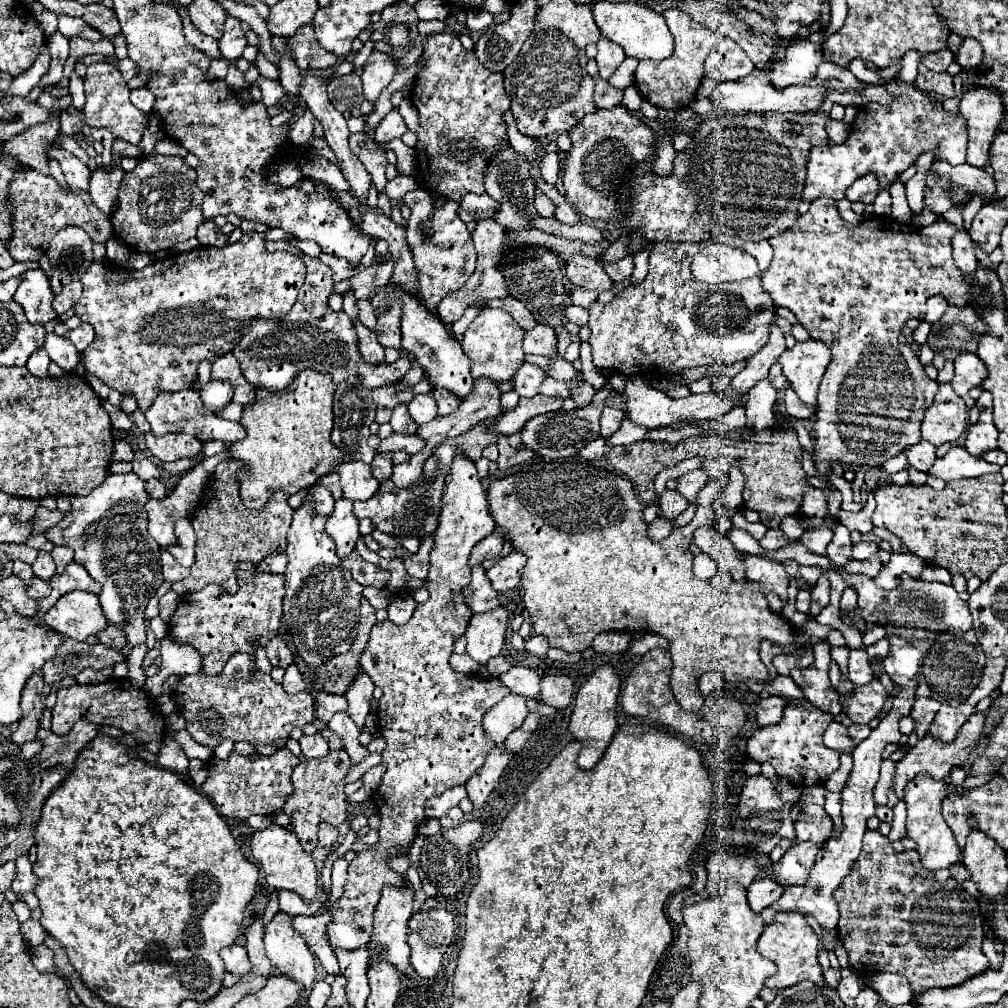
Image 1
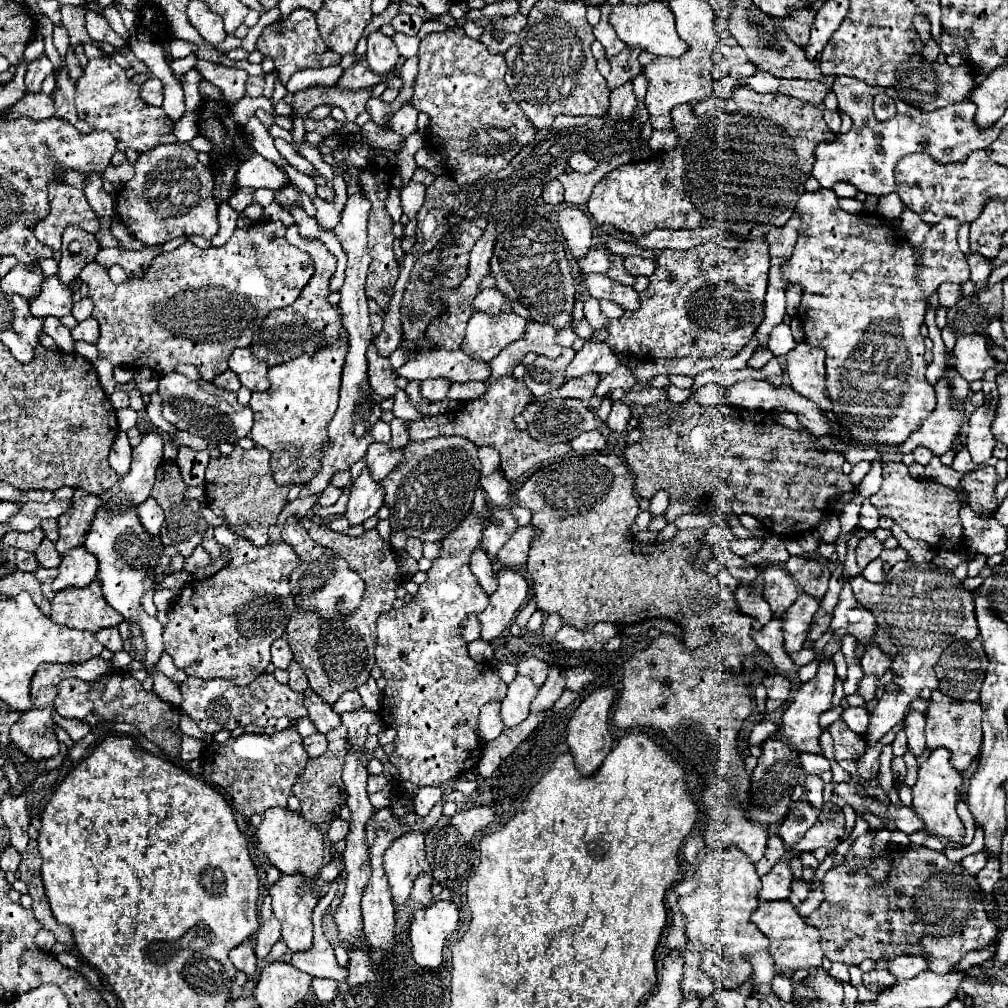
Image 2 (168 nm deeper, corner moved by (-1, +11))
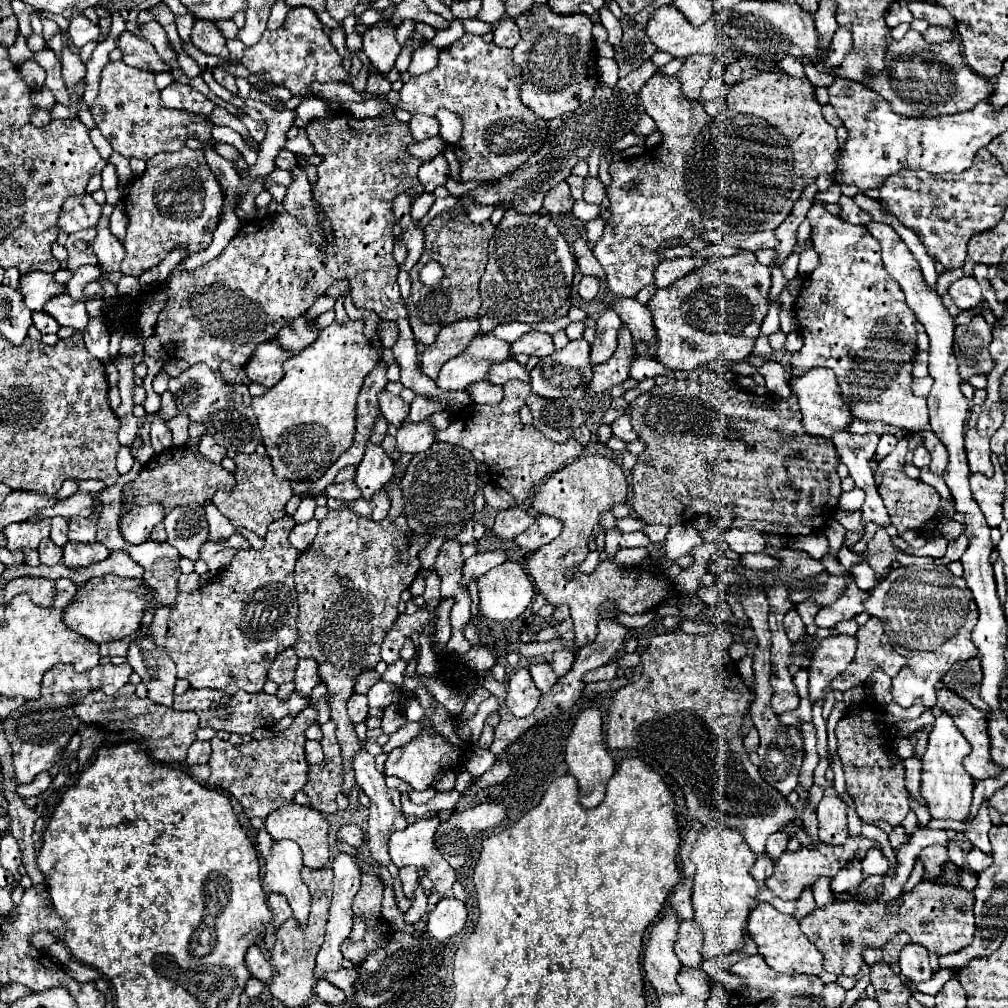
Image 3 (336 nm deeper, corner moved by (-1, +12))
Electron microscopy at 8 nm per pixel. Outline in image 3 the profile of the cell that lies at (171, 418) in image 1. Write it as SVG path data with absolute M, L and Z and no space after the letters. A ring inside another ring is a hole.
M200 362L184 370L180 376L170 378L168 386L176 400L178 410L188 414L192 422L202 422L204 426L208 426L208 434L212 434L214 440L226 450L252 454L256 446L262 442L262 434L252 412L252 396L246 384L226 382L220 376L220 372L214 372Z

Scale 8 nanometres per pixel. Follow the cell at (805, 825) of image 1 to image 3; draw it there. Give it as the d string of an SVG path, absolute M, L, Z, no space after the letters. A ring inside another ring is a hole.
M780 830L780 832L774 832L774 834L770 834L768 836L768 840L766 840L766 848L764 848L764 854L770 858L770 860L778 860L780 858L780 854L786 850L786 844L788 844L788 832L784 832L784 830Z

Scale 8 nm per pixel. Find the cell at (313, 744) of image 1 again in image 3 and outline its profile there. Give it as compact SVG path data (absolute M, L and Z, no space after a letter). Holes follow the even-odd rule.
M306 740L306 762L312 766L312 764L320 764L322 762L322 746L320 742L312 742L312 740Z

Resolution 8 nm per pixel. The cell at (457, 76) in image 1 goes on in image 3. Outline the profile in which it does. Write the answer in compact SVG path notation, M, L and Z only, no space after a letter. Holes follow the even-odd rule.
M466 34L440 52L434 70L412 76L402 86L398 108L432 117L440 108L456 112L464 122L462 140L454 144L462 166L462 180L490 182L512 174L542 148L548 136L548 122L520 102L520 86L522 76L520 68L512 62L512 50L484 42L482 36Z

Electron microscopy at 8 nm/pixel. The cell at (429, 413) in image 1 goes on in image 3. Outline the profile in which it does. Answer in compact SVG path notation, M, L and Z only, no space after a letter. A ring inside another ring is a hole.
M494 334L478 336L442 366L436 386L442 390L466 390L470 384L486 380L490 368L498 362L510 360L510 356L510 342L500 340Z

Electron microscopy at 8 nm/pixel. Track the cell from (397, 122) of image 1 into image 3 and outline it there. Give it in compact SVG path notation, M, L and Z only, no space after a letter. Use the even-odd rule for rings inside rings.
M414 114L408 128L412 130L412 136L416 140L426 140L426 138L434 138L440 136L440 124L436 118L426 116L426 114Z

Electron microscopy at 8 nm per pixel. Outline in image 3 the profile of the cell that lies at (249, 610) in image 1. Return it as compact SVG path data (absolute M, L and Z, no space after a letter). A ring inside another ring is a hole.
M290 516L272 522L266 534L266 546L262 550L238 550L236 558L218 580L212 580L194 592L178 594L174 606L162 606L154 610L150 636L154 644L158 648L164 648L166 654L174 660L180 680L186 680L192 688L214 688L228 694L234 694L238 690L260 692L266 682L268 668L278 652L294 648L298 640L298 602L294 588L294 566L298 550L288 540L292 528L294 520Z

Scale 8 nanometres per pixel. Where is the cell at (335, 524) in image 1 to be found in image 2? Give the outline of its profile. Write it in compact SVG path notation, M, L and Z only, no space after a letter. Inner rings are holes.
M364 469L352 485L344 517L348 519L350 525L362 525L368 517L378 513L378 509L384 505L382 499L382 487L378 487L378 483L372 481L372 477L368 475L368 469Z

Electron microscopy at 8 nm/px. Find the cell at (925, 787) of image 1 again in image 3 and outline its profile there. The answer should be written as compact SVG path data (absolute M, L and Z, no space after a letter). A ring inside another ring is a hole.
M936 718L934 728L928 736L928 750L922 758L922 786L920 792L928 802L928 812L932 818L950 818L950 820L966 820L972 804L974 780L964 770L962 760L970 754L968 740L954 726L952 718Z

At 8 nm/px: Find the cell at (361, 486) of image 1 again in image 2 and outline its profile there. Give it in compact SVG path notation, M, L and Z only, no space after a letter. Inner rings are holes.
M372 443L372 447L368 447L364 457L370 477L374 481L382 481L384 477L388 477L388 473L396 467L400 459L402 459L402 449L392 451L390 445L382 445L382 443Z

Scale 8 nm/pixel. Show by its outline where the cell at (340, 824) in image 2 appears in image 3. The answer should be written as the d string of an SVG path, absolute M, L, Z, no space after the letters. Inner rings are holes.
M348 824L348 826L342 826L338 832L336 832L336 838L354 846L354 848L360 848L366 840L366 834L362 832L362 828L354 826L354 824Z

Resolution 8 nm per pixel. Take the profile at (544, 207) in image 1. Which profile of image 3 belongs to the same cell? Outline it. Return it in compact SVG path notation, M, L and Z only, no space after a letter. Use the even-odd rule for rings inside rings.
M566 182L556 184L544 198L544 208L550 214L562 214L562 212L570 212L574 206L574 198L570 194L570 188Z

